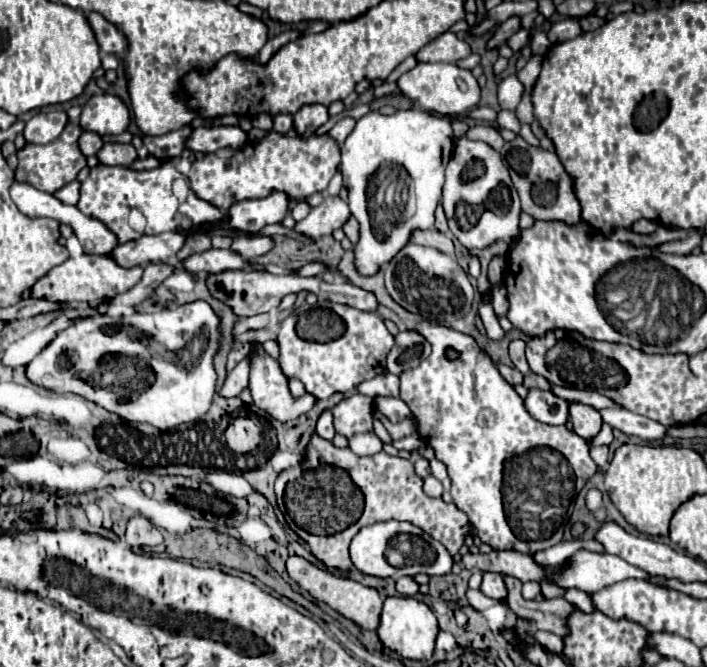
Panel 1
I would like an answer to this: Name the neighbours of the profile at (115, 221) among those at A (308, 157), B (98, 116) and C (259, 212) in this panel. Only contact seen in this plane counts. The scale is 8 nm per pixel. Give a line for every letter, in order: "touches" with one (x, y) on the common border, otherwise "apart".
A: touches (210, 203)
B: apart
C: touches (225, 220)

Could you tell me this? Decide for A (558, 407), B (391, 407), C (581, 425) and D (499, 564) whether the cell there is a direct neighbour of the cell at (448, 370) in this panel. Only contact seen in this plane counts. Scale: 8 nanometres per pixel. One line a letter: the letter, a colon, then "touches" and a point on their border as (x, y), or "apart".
A: touches (537, 419)
B: touches (406, 404)
C: touches (579, 436)
D: touches (514, 550)

